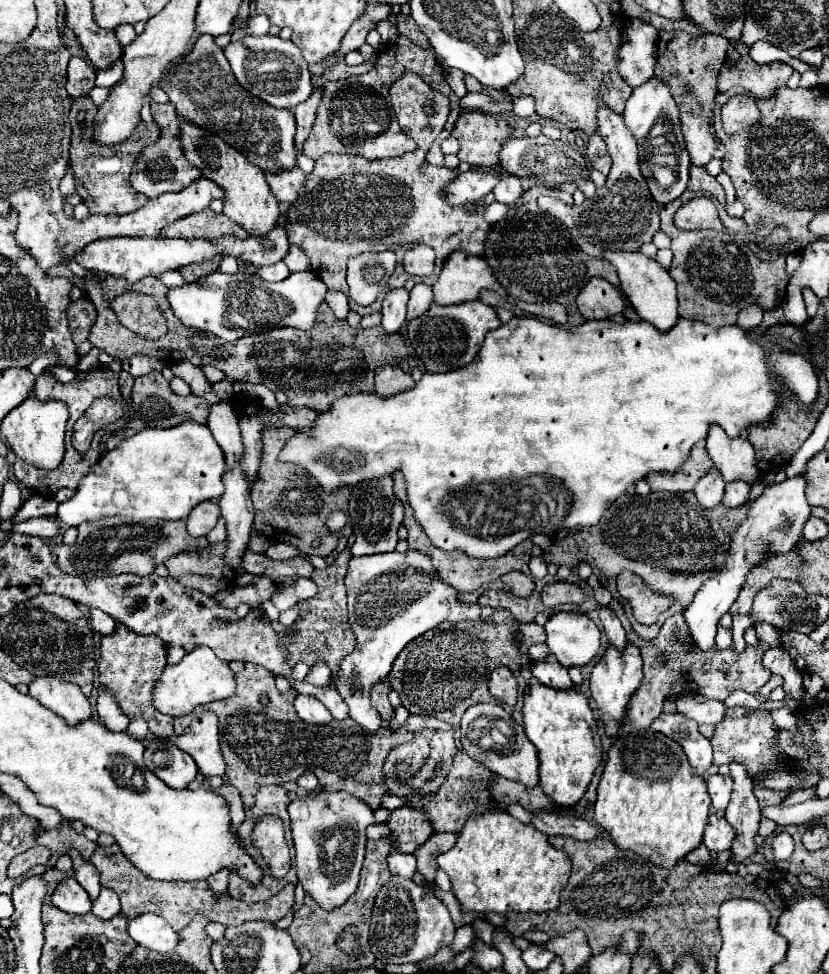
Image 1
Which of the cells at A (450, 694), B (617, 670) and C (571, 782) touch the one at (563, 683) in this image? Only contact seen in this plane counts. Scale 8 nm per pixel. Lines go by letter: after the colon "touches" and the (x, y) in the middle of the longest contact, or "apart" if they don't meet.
A: touches (531, 668)
B: apart
C: touches (551, 686)

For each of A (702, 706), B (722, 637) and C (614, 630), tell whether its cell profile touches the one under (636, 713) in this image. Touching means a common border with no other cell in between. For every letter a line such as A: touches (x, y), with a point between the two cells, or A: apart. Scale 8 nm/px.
A: touches (701, 695)
B: touches (723, 649)
C: touches (620, 622)

